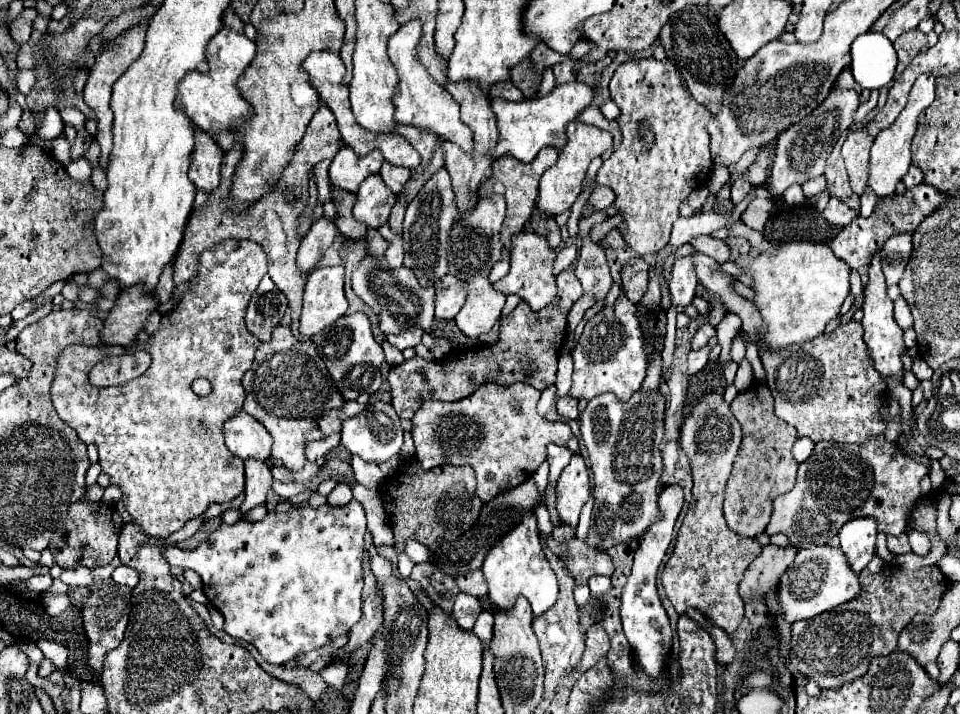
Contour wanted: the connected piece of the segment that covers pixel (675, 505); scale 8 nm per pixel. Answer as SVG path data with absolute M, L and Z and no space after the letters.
M668 485L660 491L660 499L658 499L660 509L664 511L664 517L650 525L648 531L642 535L640 545L634 553L634 565L632 565L632 573L628 577L628 583L624 587L622 593L622 625L624 625L624 633L628 637L628 643L640 663L640 667L644 669L644 673L650 679L656 679L664 667L668 665L668 655L672 649L672 629L670 629L670 621L668 615L660 603L658 591L656 591L656 573L658 567L670 547L672 541L672 531L674 531L674 523L678 519L678 513L684 505L684 491L680 485Z

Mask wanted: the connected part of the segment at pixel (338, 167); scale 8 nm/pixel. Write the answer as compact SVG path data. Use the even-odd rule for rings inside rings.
M342 147L330 165L330 183L338 189L356 193L360 183L380 171L380 165L384 163L384 157L378 149L368 153L366 157L356 157L356 153L348 147Z

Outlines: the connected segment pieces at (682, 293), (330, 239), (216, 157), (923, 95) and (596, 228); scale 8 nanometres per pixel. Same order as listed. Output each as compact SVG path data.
M692 255L686 257L676 257L674 267L672 267L672 277L670 277L671 307L666 311L667 323L668 315L677 317L678 307L688 307L694 299L694 289L698 285L696 271L692 265Z
M320 217L318 221L314 221L312 229L300 241L300 249L298 249L298 267L302 273L310 273L316 267L324 251L334 243L336 235L338 235L338 229L332 219Z
M196 129L196 149L192 153L190 179L198 189L210 193L220 185L220 165L224 159L224 151L214 143L208 133Z
M924 73L914 81L906 107L896 117L892 127L880 131L880 135L876 137L871 147L868 185L880 198L892 196L895 193L897 183L902 180L912 163L911 141L916 133L916 121L918 121L918 115L934 101L934 79L936 79L934 75Z
M618 213L614 217L610 217L603 221L602 223L594 224L591 228L591 237L593 241L598 241L603 239L608 232L612 231L614 228L618 228L618 225L624 221L624 213Z

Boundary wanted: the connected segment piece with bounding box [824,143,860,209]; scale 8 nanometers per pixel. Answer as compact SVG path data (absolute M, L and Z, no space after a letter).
M840 143L832 149L832 153L826 161L826 173L824 175L828 179L828 193L830 195L838 197L840 201L844 201L852 209L860 207L858 195L850 189L850 183L848 183L846 167L844 167L844 161L842 161L842 155L840 155Z

